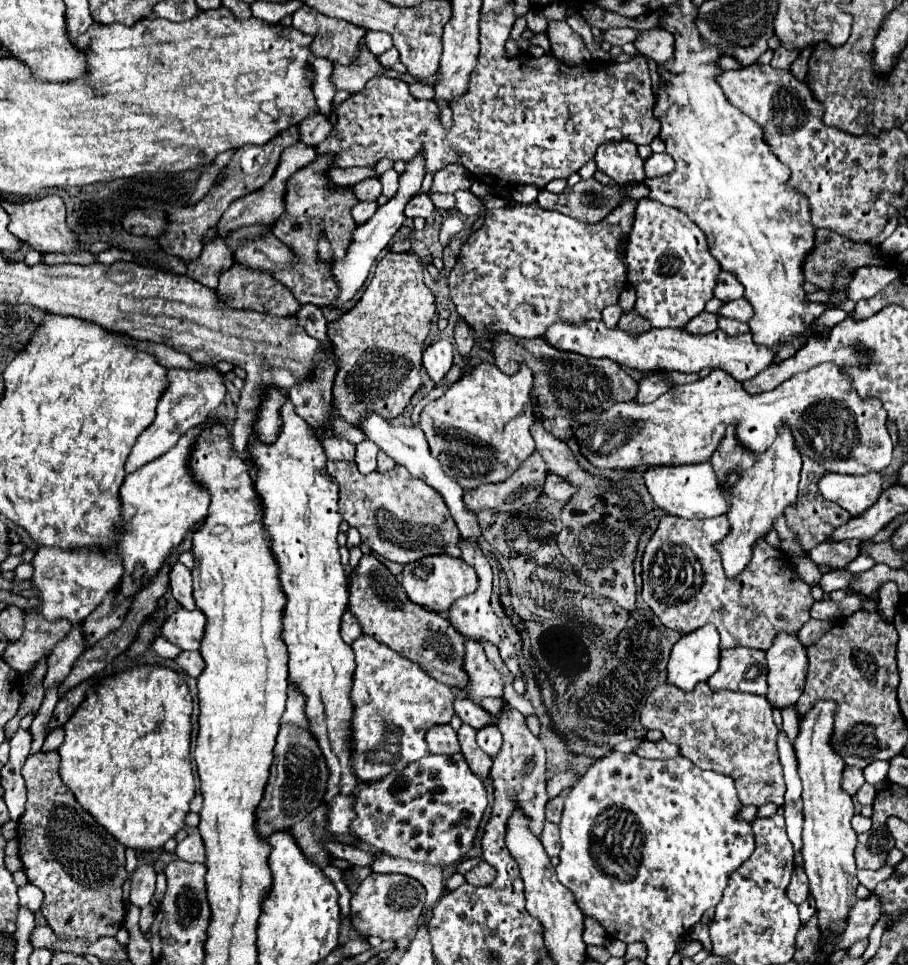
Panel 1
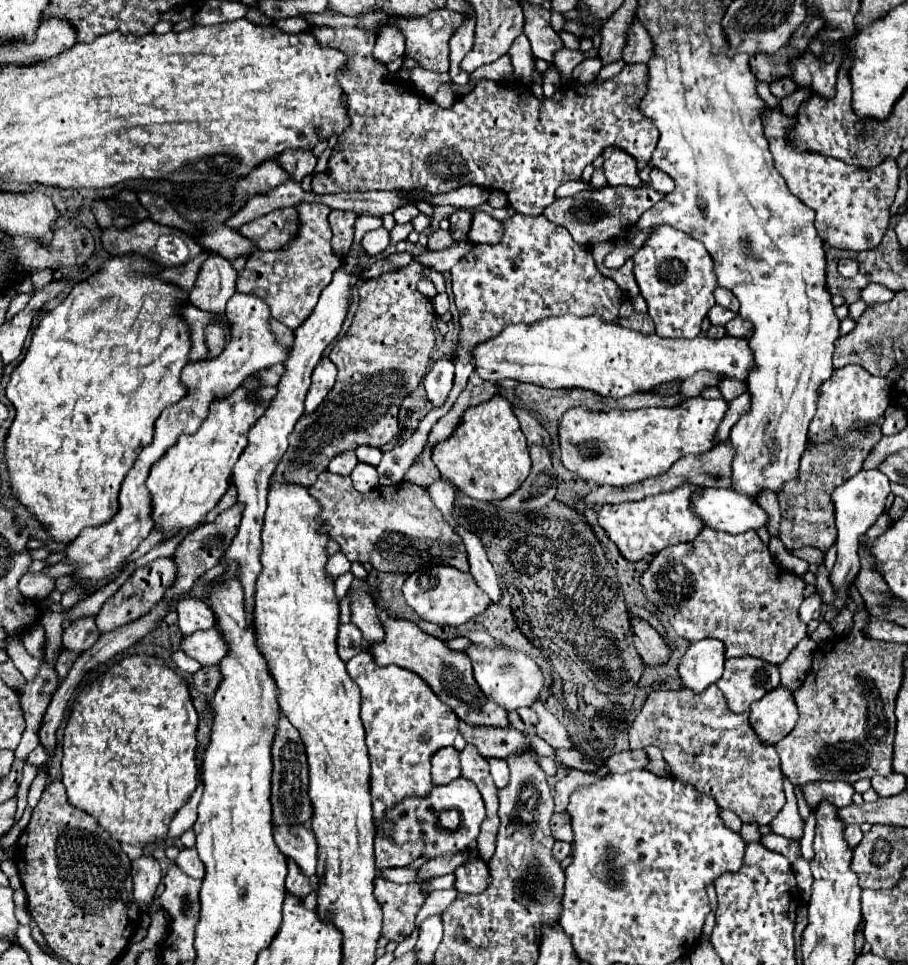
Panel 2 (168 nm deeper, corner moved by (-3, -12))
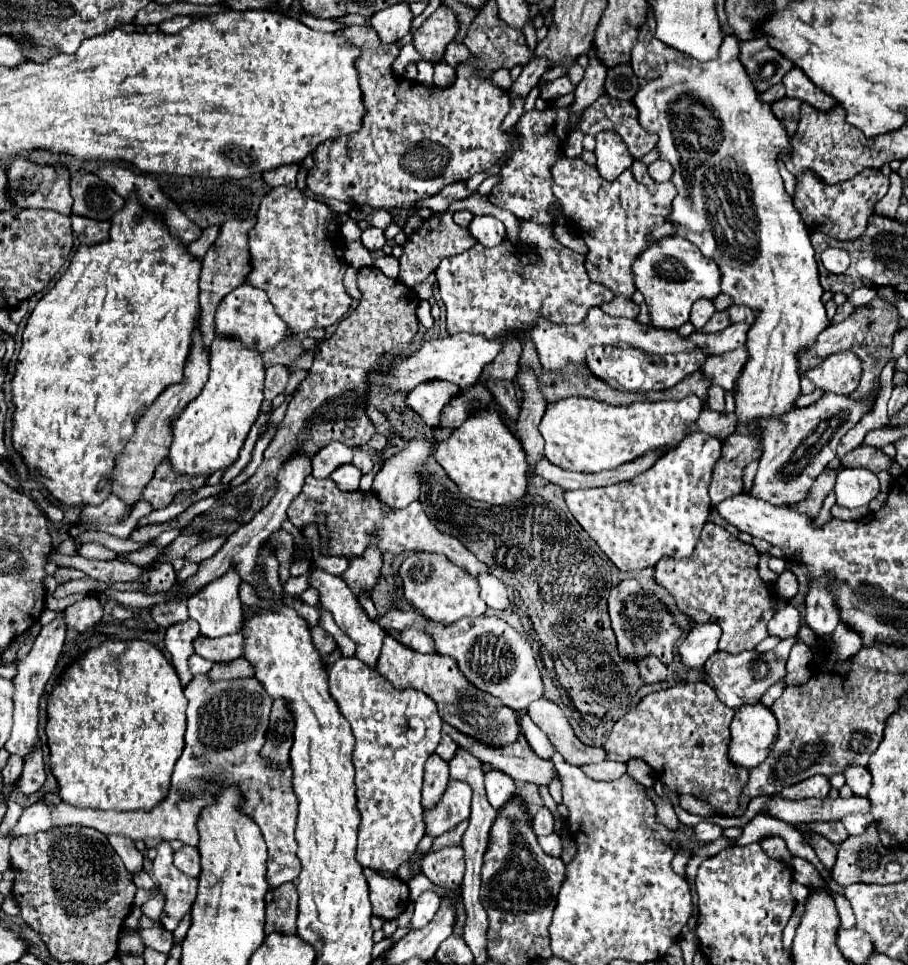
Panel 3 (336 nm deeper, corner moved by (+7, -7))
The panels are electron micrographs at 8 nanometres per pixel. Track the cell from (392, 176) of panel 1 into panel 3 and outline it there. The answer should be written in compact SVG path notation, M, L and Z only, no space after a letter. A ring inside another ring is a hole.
M379 209L379 211L375 211L375 215L371 215L371 217L367 219L367 223L369 223L369 227L385 229L385 227L391 223L391 215L387 215L387 211Z

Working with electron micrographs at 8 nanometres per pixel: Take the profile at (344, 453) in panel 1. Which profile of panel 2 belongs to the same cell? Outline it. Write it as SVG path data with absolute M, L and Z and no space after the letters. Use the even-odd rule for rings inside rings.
M341 452L341 454L337 454L337 456L331 460L329 472L341 474L341 476L349 476L355 466L357 466L357 456L355 456L355 452Z

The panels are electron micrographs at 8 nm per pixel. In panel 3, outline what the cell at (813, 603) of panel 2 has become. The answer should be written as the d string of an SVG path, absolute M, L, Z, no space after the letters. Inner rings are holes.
M787 603L781 611L777 611L773 615L773 619L767 623L767 633L771 637L779 637L779 639L787 639L787 637L795 637L799 631L799 611L797 607L793 607L791 603Z

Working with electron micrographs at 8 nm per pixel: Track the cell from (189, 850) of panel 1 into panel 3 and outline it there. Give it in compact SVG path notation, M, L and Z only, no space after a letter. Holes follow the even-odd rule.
M185 845L179 851L175 851L175 867L179 871L183 871L185 875L199 877L199 873L201 873L201 857L199 857L199 851L195 847L189 847L189 845Z

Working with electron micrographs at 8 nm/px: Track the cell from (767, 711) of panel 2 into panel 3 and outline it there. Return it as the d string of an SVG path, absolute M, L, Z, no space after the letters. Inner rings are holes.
M743 705L735 711L731 721L729 759L739 769L753 769L767 759L777 737L777 719L771 709L757 705Z

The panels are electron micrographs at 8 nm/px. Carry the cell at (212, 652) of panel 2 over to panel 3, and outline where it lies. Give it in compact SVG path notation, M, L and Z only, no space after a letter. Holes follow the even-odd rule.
M239 631L235 635L223 635L217 639L207 639L199 635L193 645L195 645L195 653L209 661L215 661L215 663L233 661L243 655L243 633Z

